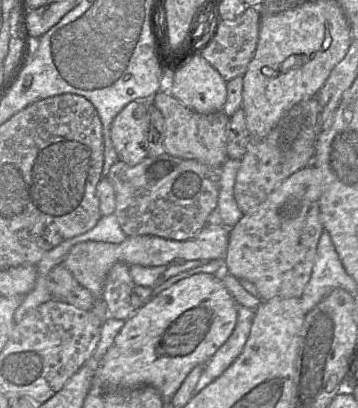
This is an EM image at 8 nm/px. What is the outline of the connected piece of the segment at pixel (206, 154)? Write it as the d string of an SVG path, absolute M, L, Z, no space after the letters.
M158 91L153 104L160 110L165 122L164 151L170 155L194 159L211 168L221 169L228 158L226 152L227 127L229 117L219 110L212 113L199 113L172 96L169 92Z

